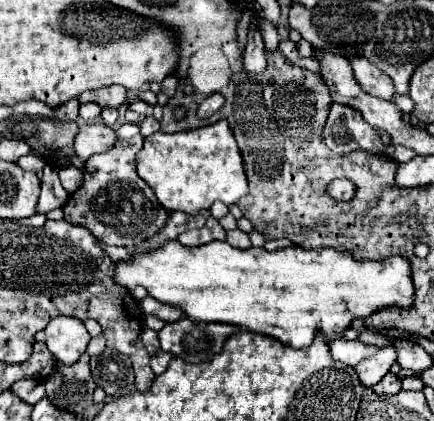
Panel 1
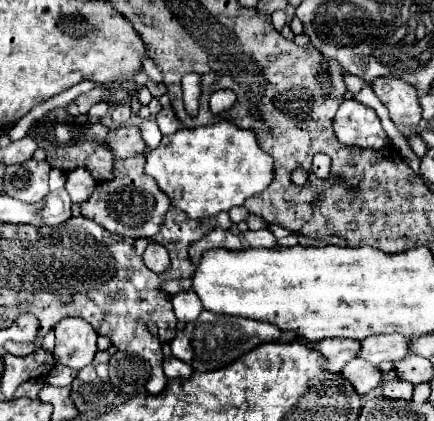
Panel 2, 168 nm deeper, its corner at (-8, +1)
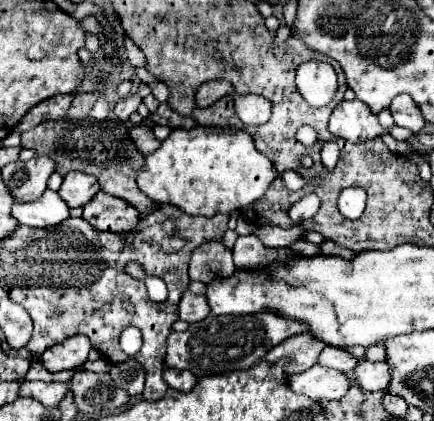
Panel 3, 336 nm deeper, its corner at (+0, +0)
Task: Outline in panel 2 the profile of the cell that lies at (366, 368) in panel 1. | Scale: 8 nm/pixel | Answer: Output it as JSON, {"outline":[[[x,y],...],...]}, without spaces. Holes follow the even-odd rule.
{"outline":[[[352,358],[344,370],[342,370],[344,378],[348,378],[352,382],[352,386],[356,388],[358,394],[368,394],[370,390],[374,390],[376,386],[382,384],[382,370],[378,366],[368,364],[362,358]]]}

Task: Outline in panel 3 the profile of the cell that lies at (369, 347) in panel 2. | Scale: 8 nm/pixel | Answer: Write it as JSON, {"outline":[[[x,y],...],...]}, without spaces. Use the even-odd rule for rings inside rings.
{"outline":[[[326,345],[318,357],[318,365],[322,367],[328,367],[328,369],[336,369],[336,371],[342,371],[342,373],[352,373],[352,369],[358,365],[358,359],[350,353],[346,353],[344,349],[340,347],[330,347]]]}

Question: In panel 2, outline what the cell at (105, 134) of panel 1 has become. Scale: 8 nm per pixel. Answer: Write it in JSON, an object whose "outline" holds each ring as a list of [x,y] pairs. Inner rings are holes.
{"outline":[[[124,126],[124,128],[112,130],[104,144],[116,158],[128,158],[140,152],[146,152],[146,144],[140,136],[138,126],[128,126],[128,128]]]}

